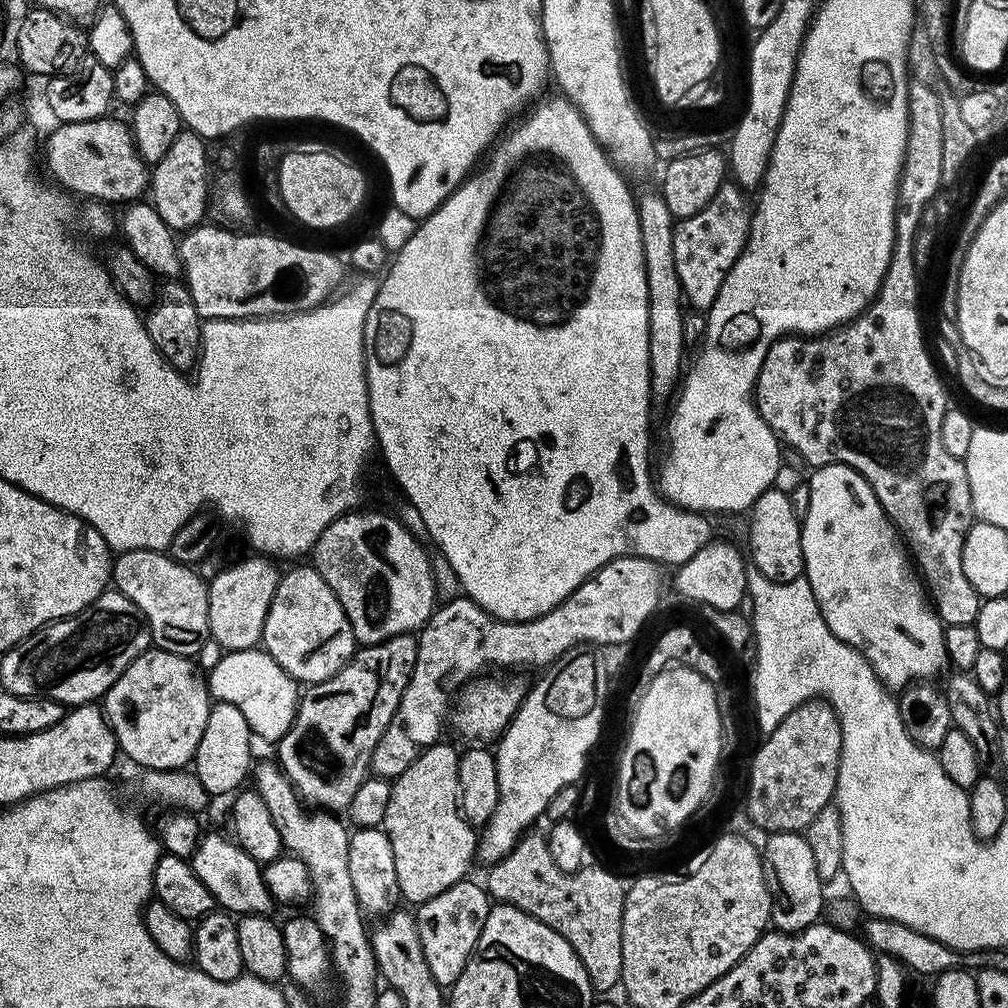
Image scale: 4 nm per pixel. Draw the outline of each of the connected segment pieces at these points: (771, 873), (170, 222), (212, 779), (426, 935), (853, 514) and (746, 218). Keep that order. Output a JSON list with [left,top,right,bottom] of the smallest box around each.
[[762,832,826,932],[148,132,207,232],[192,701,254,796],[415,878,490,986],[800,464,948,690],[672,182,752,310]]

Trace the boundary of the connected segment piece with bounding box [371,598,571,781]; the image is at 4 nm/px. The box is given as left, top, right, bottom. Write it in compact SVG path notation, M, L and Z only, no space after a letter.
M467 598L449 599L447 602L441 603L439 607L433 611L432 617L428 620L428 623L420 629L418 641L417 661L414 662L414 670L412 677L409 680L409 685L406 686L406 690L402 694L401 700L398 702L396 713L394 713L393 717L390 719L390 724L386 727L385 733L382 734L382 738L373 752L371 771L375 773L375 775L390 781L395 781L396 777L405 772L405 770L407 770L411 764L424 753L425 748L429 748L431 744L437 743L437 741L441 739L440 731L443 730L444 724L446 728L446 721L450 716L450 705L453 703L454 697L468 681L477 679L477 677L487 673L489 670L496 670L492 668L504 668L500 670L524 670L520 668L541 667L540 669L543 669L545 666L553 665L560 656L571 650L571 646L568 645L568 640L560 640L560 612L557 612L556 609L550 610L544 616L539 616L536 620L499 620L490 615L486 610L479 608L473 600Z

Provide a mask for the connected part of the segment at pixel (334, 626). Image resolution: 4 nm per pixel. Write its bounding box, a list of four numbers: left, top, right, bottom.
[262,566,358,686]

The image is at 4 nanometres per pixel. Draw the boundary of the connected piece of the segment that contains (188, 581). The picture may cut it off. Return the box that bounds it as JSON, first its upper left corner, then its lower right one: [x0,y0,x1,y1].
[110,550,210,657]

